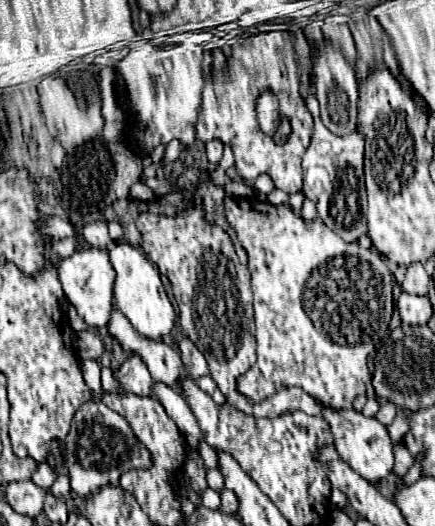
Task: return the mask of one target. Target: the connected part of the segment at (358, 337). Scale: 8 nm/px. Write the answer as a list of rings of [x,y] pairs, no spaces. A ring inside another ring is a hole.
[[[227,197],[223,201],[223,209],[229,225],[237,233],[241,247],[249,255],[247,269],[251,273],[255,327],[257,327],[255,329],[257,363],[251,367],[251,373],[245,373],[239,379],[239,391],[251,397],[253,401],[261,401],[279,387],[295,385],[307,391],[325,407],[333,407],[333,409],[351,407],[359,389],[365,389],[371,383],[369,355],[375,353],[375,343],[387,333],[393,315],[393,295],[391,295],[393,277],[387,265],[383,263],[381,255],[377,253],[375,247],[363,249],[357,243],[345,243],[319,219],[313,221],[301,219],[291,211],[287,203],[275,207],[257,197],[247,197],[247,199]],[[331,283],[337,285],[335,291],[331,289]],[[311,287],[325,287],[319,289],[319,295],[329,295],[329,299],[337,303],[337,311],[341,315],[337,327],[321,327],[321,319],[317,325],[317,317],[311,319],[311,315],[305,311],[305,305],[309,303],[309,295],[317,295],[317,291],[311,293]]]

